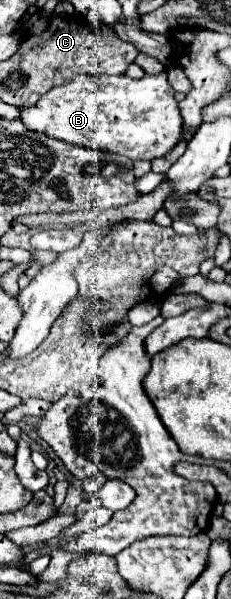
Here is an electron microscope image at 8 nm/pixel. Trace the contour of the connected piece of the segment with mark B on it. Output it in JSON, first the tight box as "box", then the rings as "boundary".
{"box":[19,72,183,160],"boundary":[[[167,72],[159,76],[143,76],[141,80],[133,80],[125,74],[121,76],[79,74],[77,78],[49,90],[45,98],[37,100],[37,104],[23,106],[19,120],[25,124],[27,130],[35,130],[39,134],[47,134],[49,138],[57,138],[75,146],[115,152],[131,160],[153,160],[165,156],[181,140],[183,122],[173,92],[175,90],[167,82]]]}

